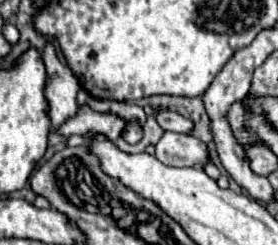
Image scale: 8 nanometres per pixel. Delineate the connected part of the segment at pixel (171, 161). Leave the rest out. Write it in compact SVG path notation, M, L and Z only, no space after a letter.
M165 131L155 145L155 157L169 167L203 167L209 153L199 139L185 133Z

